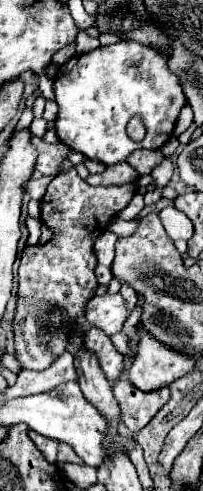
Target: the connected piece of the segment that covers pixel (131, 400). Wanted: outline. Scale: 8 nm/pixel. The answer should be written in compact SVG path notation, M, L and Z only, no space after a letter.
M124 378L116 380L112 390L114 390L114 398L120 404L122 422L132 432L142 430L170 398L168 386L152 390L152 392L144 392L134 388L132 382Z

